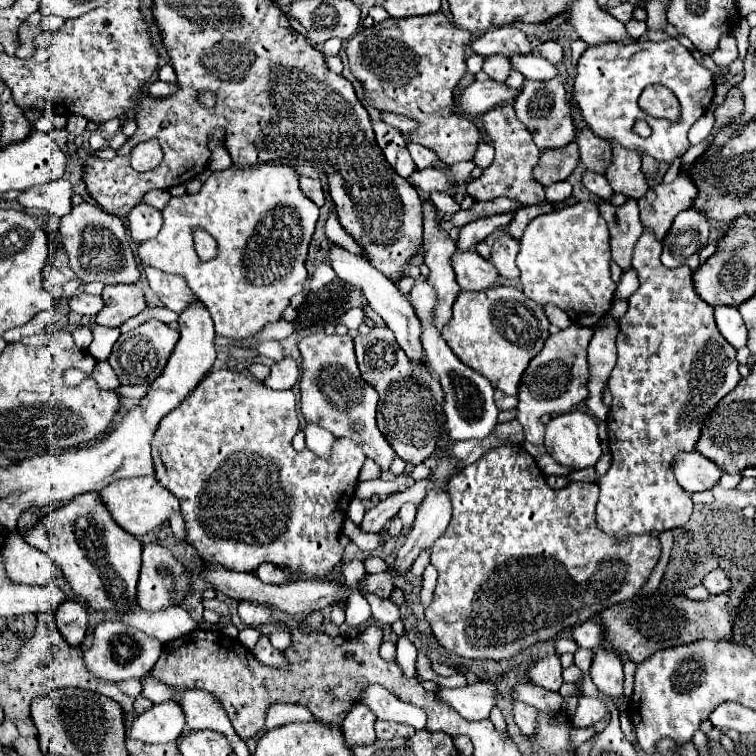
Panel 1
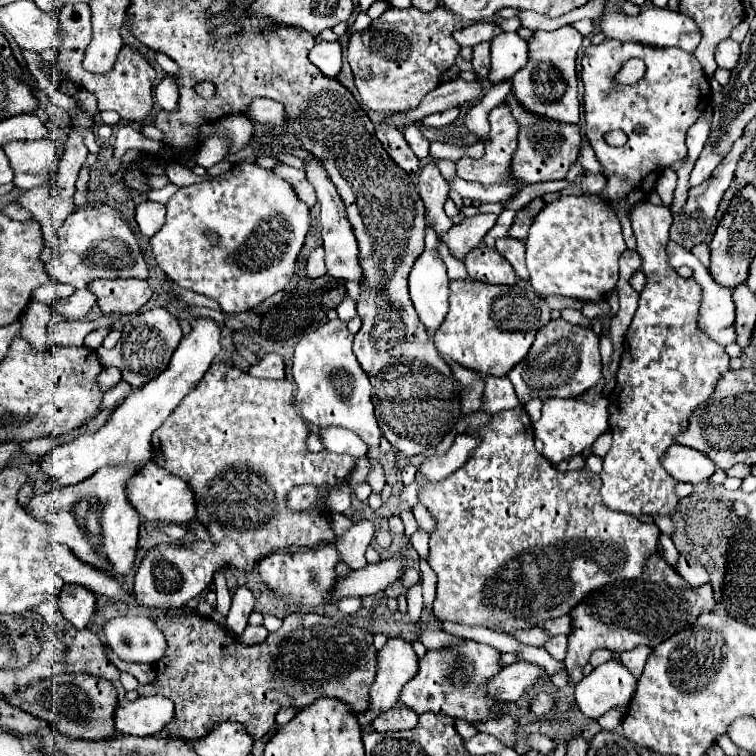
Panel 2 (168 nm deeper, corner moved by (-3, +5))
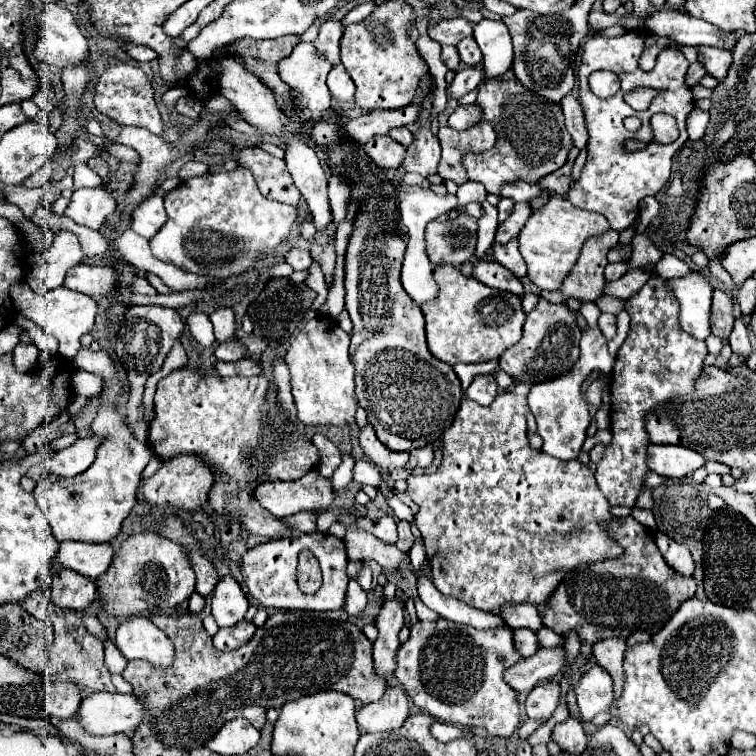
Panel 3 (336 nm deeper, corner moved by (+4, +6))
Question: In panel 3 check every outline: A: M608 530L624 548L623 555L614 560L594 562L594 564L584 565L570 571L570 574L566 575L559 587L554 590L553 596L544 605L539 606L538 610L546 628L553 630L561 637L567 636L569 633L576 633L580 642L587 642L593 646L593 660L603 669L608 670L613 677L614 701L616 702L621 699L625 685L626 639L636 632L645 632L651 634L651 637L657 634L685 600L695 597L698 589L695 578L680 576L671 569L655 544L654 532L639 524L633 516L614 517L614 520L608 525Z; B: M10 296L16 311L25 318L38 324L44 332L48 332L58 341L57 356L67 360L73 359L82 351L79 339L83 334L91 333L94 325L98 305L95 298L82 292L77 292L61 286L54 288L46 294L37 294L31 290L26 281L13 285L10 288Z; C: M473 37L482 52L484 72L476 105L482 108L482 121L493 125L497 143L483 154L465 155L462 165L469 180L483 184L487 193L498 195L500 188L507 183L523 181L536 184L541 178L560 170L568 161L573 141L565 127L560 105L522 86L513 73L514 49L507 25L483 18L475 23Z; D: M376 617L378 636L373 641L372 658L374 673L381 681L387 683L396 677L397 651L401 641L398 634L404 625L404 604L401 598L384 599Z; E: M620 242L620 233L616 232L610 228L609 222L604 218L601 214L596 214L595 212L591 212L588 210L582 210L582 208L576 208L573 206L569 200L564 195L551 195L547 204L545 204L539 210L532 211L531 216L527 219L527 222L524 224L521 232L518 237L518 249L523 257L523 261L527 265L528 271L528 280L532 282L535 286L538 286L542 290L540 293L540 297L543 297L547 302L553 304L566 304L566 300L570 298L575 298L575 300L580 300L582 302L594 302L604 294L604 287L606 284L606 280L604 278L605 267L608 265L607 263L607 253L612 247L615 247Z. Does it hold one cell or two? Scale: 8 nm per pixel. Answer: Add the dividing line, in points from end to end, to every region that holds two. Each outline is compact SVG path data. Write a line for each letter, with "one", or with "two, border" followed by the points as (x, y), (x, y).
A: two, border (625, 639), (619, 636), (607, 637), (601, 639), (593, 646)
B: one
C: two, border (511, 69), (509, 68), (497, 77), (482, 81)
D: one
E: two, border (610, 229), (598, 236), (590, 237), (583, 244), (572, 269), (556, 289), (542, 291)

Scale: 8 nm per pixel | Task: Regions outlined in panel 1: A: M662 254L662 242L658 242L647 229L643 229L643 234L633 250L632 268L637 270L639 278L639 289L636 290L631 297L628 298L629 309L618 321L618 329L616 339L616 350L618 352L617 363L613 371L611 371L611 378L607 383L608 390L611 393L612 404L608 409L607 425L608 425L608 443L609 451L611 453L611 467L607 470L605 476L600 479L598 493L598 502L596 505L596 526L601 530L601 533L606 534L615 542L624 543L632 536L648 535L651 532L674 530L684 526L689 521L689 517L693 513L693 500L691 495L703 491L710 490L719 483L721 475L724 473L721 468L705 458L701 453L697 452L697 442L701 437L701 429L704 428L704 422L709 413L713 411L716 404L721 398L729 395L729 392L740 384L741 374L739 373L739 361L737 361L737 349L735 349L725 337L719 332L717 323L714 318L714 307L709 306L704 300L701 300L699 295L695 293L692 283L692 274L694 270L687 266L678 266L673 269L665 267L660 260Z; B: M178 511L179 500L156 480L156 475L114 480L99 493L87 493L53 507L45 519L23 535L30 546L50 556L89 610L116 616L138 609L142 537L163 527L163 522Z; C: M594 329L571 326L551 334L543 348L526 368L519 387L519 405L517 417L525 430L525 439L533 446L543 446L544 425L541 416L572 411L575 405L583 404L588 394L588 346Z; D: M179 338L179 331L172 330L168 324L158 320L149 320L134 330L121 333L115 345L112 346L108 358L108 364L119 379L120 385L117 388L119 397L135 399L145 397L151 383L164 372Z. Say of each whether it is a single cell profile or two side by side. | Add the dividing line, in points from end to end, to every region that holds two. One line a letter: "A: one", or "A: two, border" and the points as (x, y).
A: two, border (695, 450), (683, 451), (672, 461), (672, 472), (676, 481), (691, 494)
B: two, border (98, 493), (98, 498), (112, 518), (127, 532), (140, 540)
C: one
D: two, border (150, 383), (135, 384), (120, 385)

